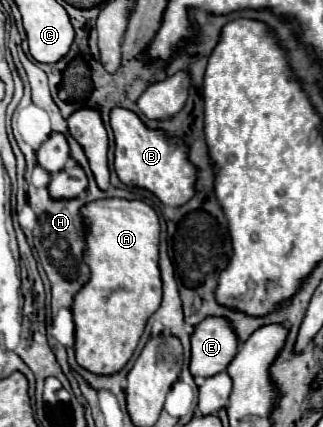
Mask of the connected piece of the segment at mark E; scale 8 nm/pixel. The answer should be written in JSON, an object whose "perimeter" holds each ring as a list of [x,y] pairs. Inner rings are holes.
{"perimeter":[[[207,317],[191,335],[191,363],[193,377],[213,377],[227,369],[239,349],[237,337],[223,317]]]}

